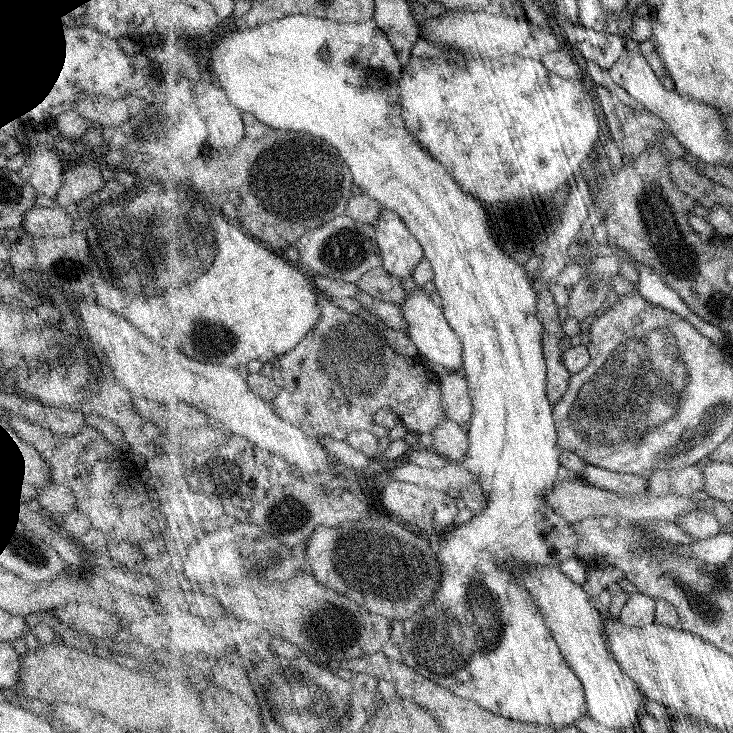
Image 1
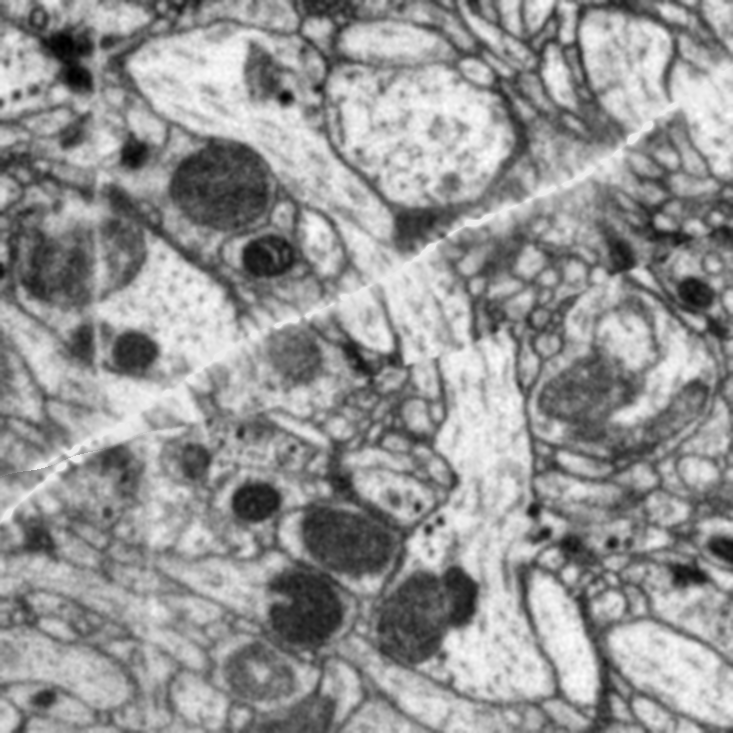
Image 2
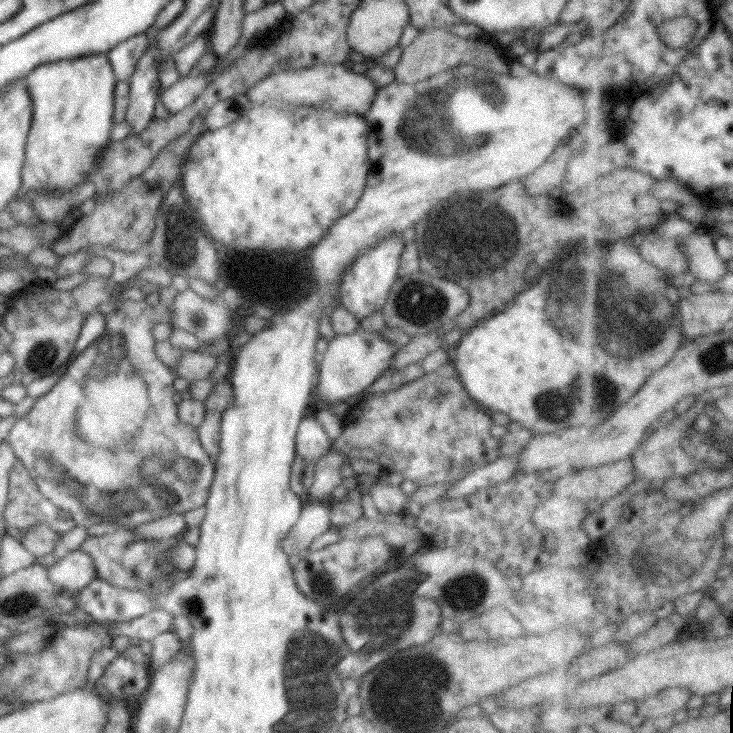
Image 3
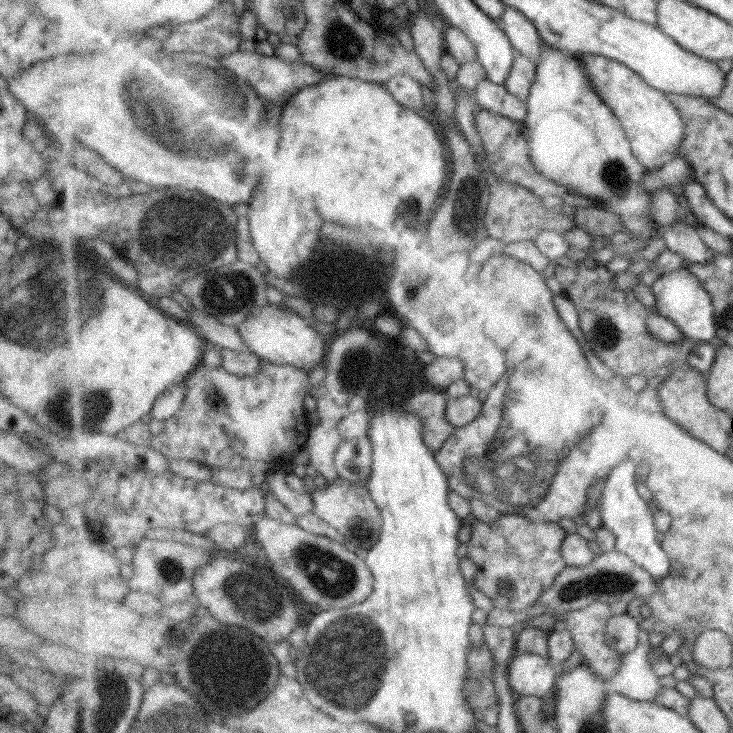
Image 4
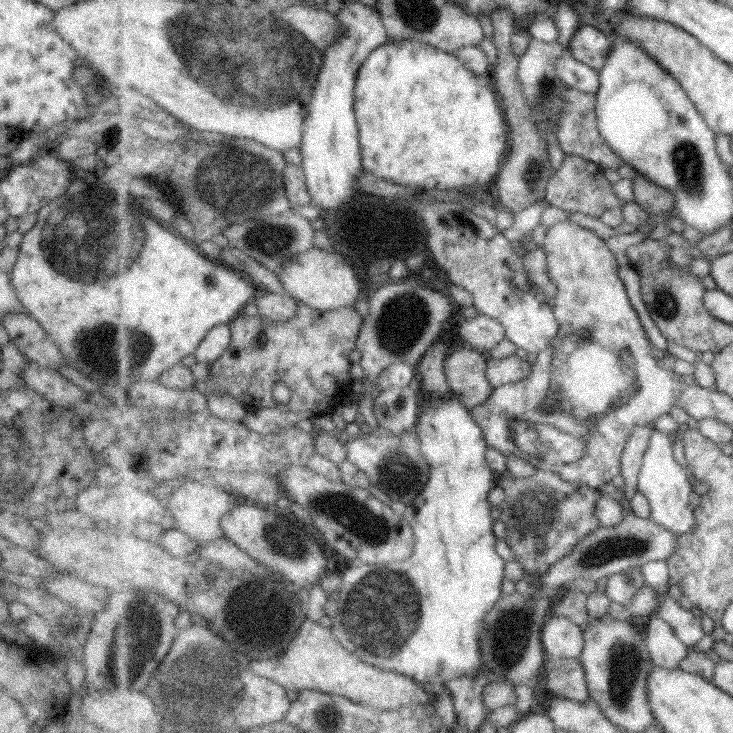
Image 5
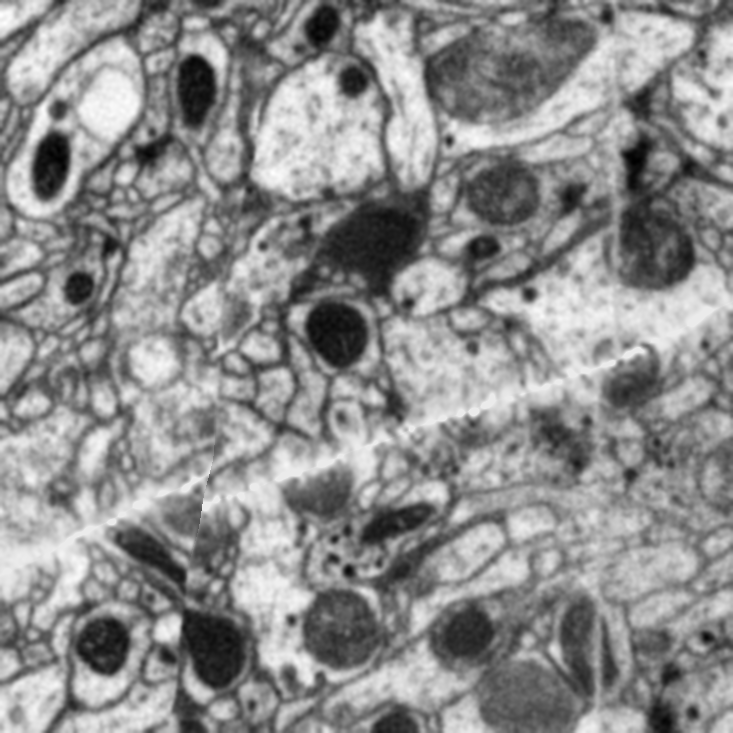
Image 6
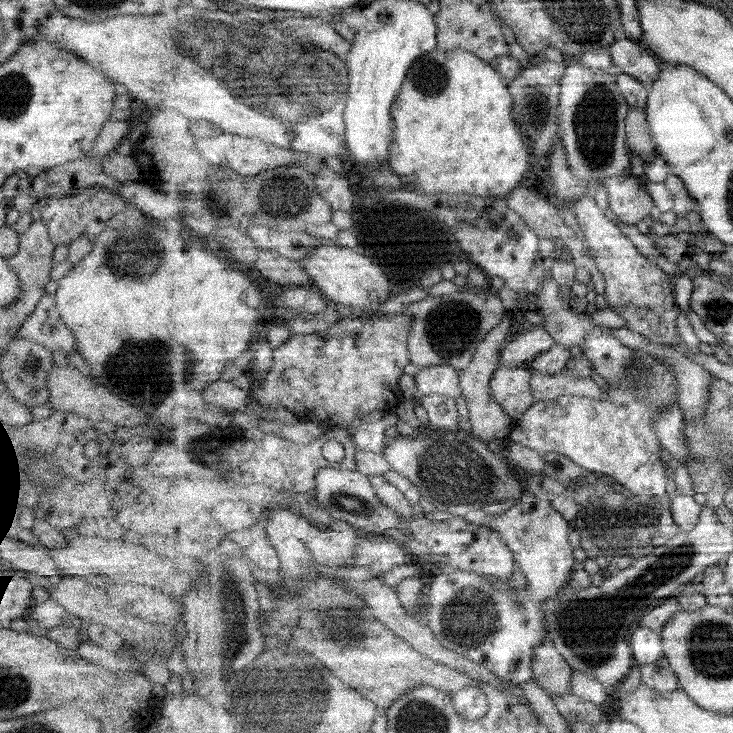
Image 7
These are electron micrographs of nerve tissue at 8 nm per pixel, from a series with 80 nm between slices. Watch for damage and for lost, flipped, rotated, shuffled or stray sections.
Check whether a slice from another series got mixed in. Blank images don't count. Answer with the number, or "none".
none

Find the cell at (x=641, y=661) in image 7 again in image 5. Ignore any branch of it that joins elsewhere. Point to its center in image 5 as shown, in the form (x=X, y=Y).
(x=562, y=639)

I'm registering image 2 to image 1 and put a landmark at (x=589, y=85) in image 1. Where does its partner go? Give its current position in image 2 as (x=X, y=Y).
(x=515, y=94)

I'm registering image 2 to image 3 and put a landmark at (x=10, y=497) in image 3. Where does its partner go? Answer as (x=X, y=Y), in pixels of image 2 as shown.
(x=723, y=437)

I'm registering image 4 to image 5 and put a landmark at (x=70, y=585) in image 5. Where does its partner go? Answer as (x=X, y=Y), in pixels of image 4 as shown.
(x=34, y=646)

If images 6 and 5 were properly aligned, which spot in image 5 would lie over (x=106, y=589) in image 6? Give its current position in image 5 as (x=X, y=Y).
(x=621, y=601)

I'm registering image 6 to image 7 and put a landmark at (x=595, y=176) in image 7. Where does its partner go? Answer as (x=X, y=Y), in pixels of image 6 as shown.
(x=197, y=151)

